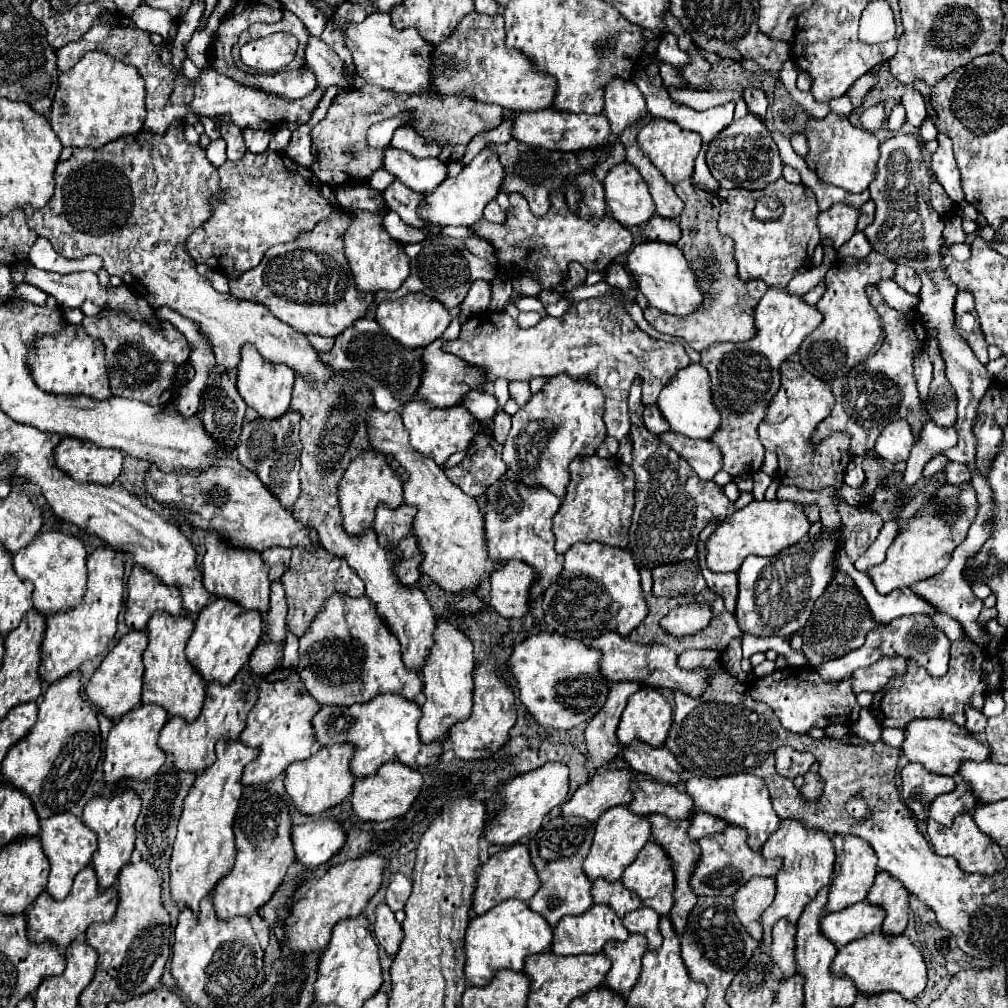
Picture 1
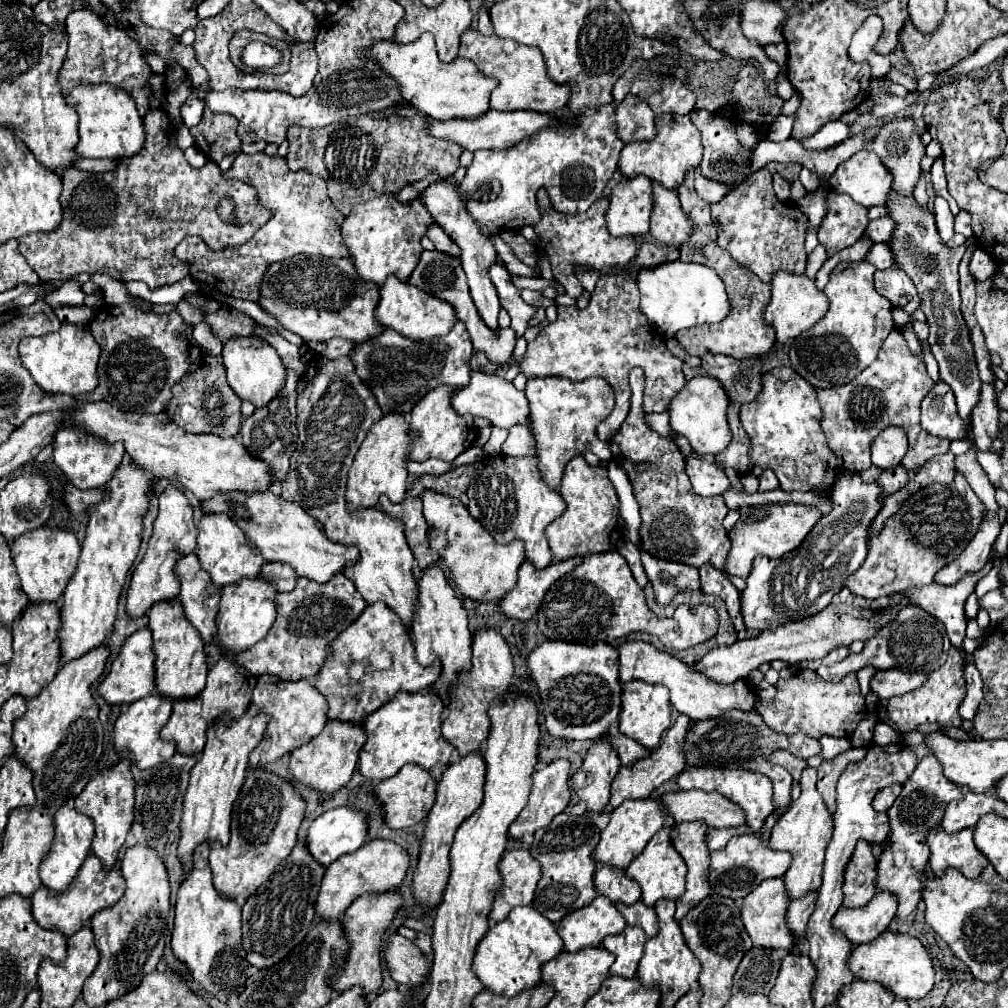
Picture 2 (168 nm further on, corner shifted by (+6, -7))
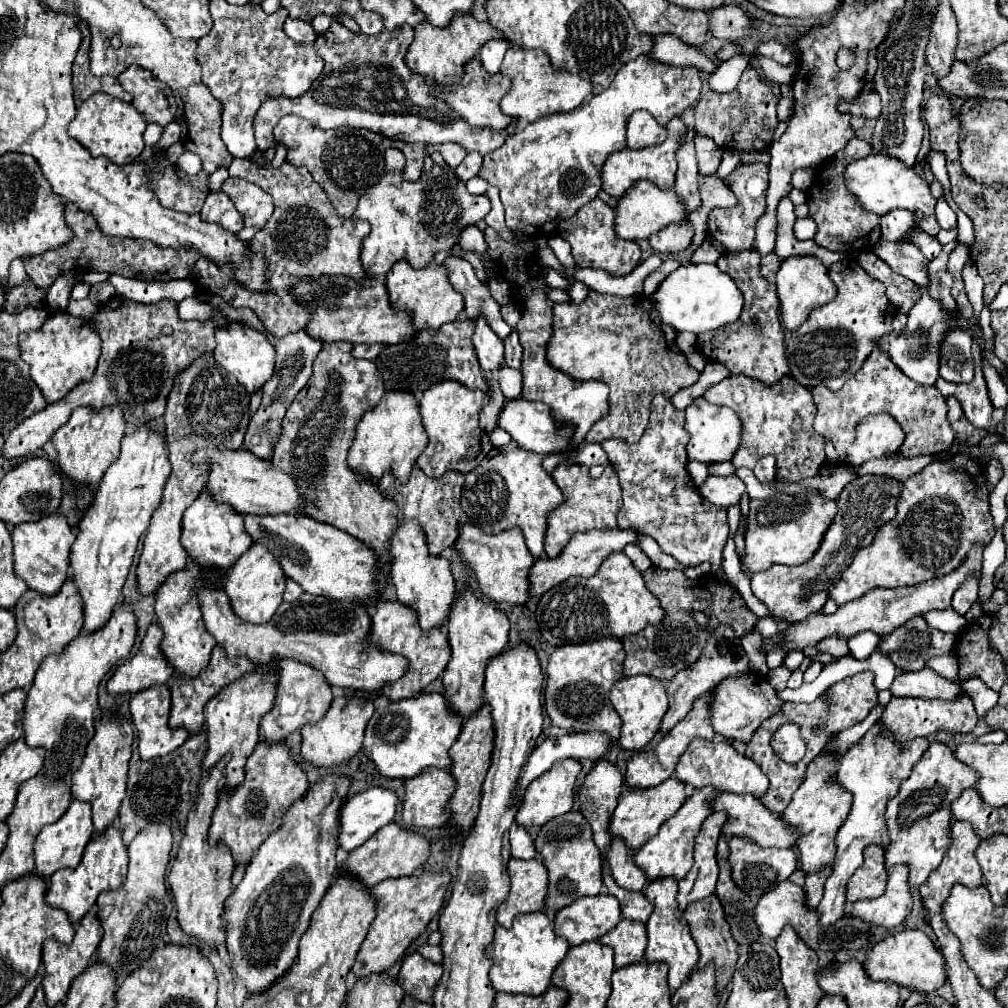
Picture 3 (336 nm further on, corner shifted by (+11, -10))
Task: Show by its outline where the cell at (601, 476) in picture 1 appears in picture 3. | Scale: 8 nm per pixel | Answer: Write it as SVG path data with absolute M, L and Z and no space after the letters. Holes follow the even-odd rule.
M566 460L554 468L552 478L558 484L558 488L562 488L564 504L560 504L548 514L548 522L546 522L548 526L544 538L544 552L548 558L556 558L576 532L588 532L594 528L602 528L602 530L616 528L616 514L622 508L622 494L620 494L618 476L610 464L604 468L604 474L598 480L594 480L590 478L586 466Z

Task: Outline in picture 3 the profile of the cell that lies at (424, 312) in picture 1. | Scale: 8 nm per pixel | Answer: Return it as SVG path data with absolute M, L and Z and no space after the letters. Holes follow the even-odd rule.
M398 260L386 274L386 288L390 292L392 306L396 310L408 310L418 330L440 328L446 322L454 322L462 314L462 294L454 292L454 286L446 280L446 268L442 268L442 264L416 270L406 260Z

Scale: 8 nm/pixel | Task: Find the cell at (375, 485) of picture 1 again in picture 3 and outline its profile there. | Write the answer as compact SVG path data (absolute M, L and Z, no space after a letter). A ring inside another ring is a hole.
M384 392L382 400L370 412L366 412L366 416L362 416L348 454L348 464L352 470L370 476L376 482L386 470L392 470L400 482L406 482L426 444L428 434L422 426L416 396L410 396L410 392Z

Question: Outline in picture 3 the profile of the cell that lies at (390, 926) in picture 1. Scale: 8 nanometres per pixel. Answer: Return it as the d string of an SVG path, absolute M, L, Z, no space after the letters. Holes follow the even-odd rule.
M418 952L408 954L402 962L398 982L404 992L416 1000L432 1002L434 988L442 978L442 966L422 958Z

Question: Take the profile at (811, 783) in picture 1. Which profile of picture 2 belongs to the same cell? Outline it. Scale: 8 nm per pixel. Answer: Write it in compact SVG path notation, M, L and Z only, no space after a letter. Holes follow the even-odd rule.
M807 767L799 781L799 785L801 785L799 799L795 799L789 805L789 809L777 819L775 827L771 829L771 837L767 841L767 845L771 845L771 849L787 851L793 857L787 873L783 875L789 899L799 899L799 897L805 897L807 893L819 889L821 871L823 871L823 853L833 835L833 817L829 815L821 795L817 793L815 783L817 783L817 771Z

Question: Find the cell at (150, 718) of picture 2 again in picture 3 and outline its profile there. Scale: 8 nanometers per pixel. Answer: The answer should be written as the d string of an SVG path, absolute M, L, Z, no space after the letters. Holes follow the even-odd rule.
M154 684L154 688L146 688L132 696L130 700L130 714L134 720L134 726L138 728L138 750L142 760L150 760L156 756L166 756L168 752L176 750L180 744L186 742L190 734L186 734L186 728L172 728L168 724L170 716L170 690L166 684Z

